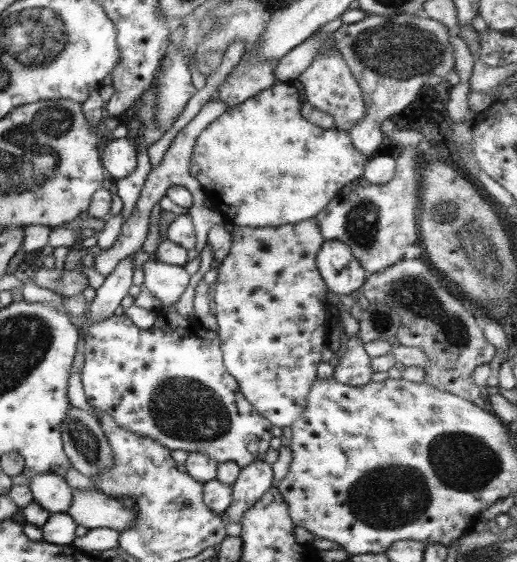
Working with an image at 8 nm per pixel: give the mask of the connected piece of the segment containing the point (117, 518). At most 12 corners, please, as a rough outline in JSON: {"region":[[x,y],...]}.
{"region":[[72,489],[66,515],[85,530],[135,525],[125,500]]}

